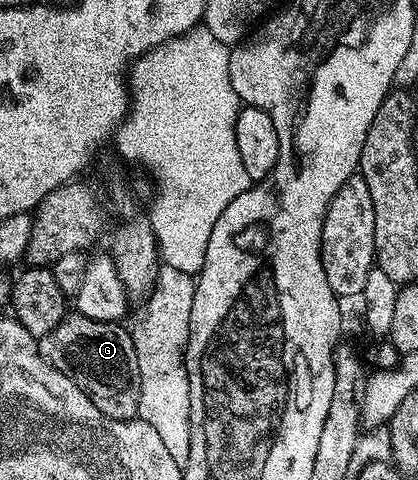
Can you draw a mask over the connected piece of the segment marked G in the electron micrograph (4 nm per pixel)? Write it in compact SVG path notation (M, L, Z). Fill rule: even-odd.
M67 314L49 334L38 337L37 343L41 358L72 380L101 414L114 420L134 420L139 414L141 374L137 374L133 338L123 327L122 323L106 324L78 314Z

